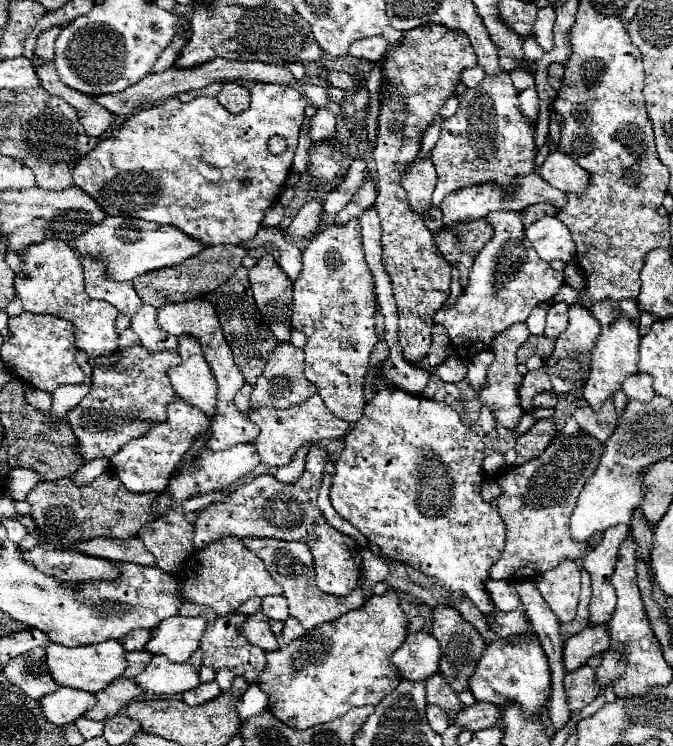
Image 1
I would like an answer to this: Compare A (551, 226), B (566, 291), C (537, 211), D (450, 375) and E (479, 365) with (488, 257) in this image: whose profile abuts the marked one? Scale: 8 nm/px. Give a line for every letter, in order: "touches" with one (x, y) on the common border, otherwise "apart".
A: touches (543, 259)
B: touches (556, 291)
C: touches (522, 219)
D: touches (460, 357)
E: touches (478, 352)

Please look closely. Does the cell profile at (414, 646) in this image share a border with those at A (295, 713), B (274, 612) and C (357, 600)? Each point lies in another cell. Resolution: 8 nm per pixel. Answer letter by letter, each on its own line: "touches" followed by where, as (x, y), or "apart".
A: touches (391, 655)
B: apart
C: apart

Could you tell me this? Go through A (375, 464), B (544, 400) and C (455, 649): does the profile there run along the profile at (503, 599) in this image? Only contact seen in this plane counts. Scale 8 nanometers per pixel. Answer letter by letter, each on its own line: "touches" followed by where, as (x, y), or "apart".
A: touches (489, 595)
B: apart
C: apart

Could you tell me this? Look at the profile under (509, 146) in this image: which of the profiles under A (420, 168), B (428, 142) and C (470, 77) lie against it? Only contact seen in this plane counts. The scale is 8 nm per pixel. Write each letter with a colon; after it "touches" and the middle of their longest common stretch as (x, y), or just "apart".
A: touches (436, 178)
B: touches (438, 136)
C: touches (477, 84)

